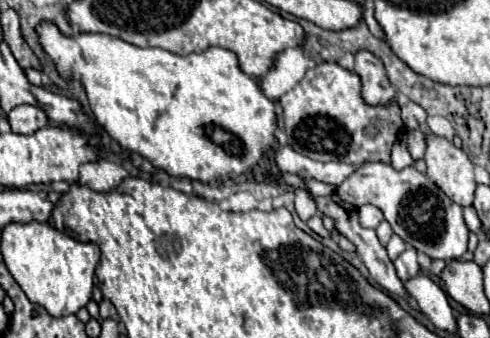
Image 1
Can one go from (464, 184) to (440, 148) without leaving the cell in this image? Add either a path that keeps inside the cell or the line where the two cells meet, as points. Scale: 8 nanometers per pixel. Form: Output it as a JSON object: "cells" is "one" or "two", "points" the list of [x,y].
{"cells":"one","points":[[455,187],[451,178]]}

